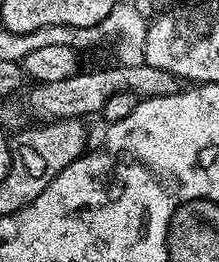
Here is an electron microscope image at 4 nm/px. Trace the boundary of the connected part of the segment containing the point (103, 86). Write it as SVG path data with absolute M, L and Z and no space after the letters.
M144 62L140 65L123 67L104 67L101 71L87 71L81 69L76 74L66 77L62 81L50 81L29 86L26 91L28 103L36 111L41 111L41 116L49 119L76 119L89 117L95 111L100 111L115 95L123 91L129 91L140 99L153 99L154 97L166 97L182 90L182 80L174 73L168 73L166 69L156 69Z

